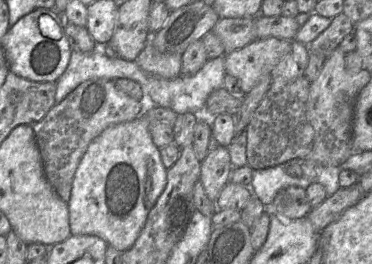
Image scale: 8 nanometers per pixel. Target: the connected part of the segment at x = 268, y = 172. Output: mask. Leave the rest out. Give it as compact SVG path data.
M277 165L252 172L251 186L254 195L266 206L271 207L277 192L289 186L306 189L314 179L306 176L294 177L289 175L284 165Z

